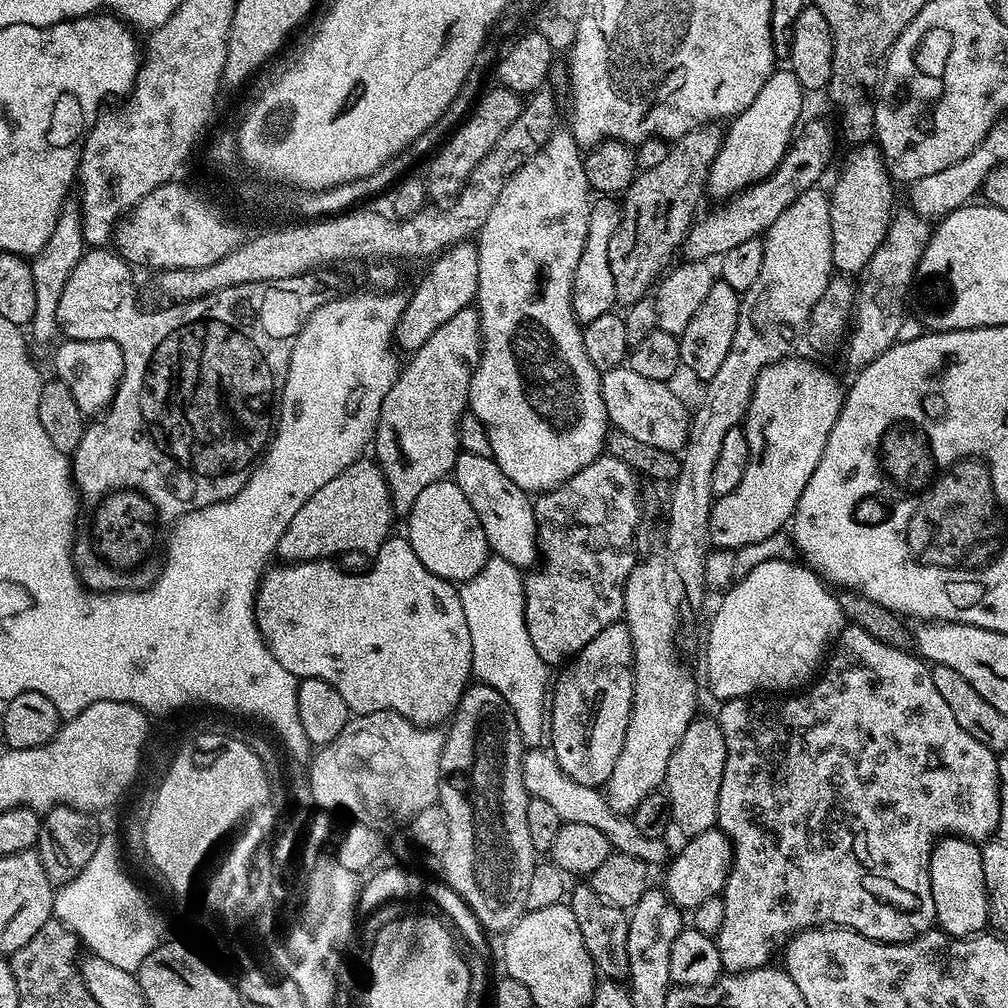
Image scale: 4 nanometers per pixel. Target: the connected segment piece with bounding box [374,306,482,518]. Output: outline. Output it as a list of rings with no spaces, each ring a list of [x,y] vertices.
[[[472,306],[458,310],[450,322],[442,322],[442,326],[438,326],[438,330],[434,330],[434,334],[430,334],[430,338],[426,338],[426,342],[422,342],[422,346],[411,353],[412,361],[399,369],[394,386],[390,386],[390,394],[386,394],[382,402],[374,437],[374,460],[386,478],[392,510],[397,517],[407,517],[418,494],[422,494],[426,486],[434,486],[434,482],[451,477],[456,457],[461,453],[458,438],[460,415],[468,408],[470,378],[480,361],[481,347],[480,313]]]

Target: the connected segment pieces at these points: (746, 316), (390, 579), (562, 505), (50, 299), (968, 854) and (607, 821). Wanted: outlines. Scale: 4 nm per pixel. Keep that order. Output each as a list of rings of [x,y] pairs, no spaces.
[[[817,186],[806,190],[806,194],[790,202],[790,206],[774,218],[764,233],[762,271],[758,273],[754,286],[742,294],[730,354],[722,358],[718,374],[703,385],[704,397],[690,416],[688,440],[679,453],[680,474],[670,488],[672,494],[664,540],[667,563],[692,608],[700,607],[708,592],[705,586],[705,558],[709,543],[709,512],[714,503],[710,478],[718,450],[722,448],[722,438],[726,438],[726,433],[743,421],[760,371],[776,360],[783,360],[793,351],[792,343],[807,333],[810,314],[834,276],[829,193],[822,189]]]
[[[393,535],[391,538],[384,541],[384,544],[374,554],[376,560],[372,564],[372,569],[369,572],[364,572],[361,576],[351,576],[348,572],[339,572],[335,568],[335,563],[328,560],[301,560],[299,562],[284,562],[279,566],[281,568],[269,567],[265,571],[264,575],[260,578],[260,586],[256,590],[256,625],[258,630],[262,634],[262,638],[266,642],[266,646],[270,650],[270,654],[274,654],[274,658],[278,662],[282,662],[282,666],[286,666],[286,670],[290,670],[290,674],[294,674],[297,678],[303,678],[309,680],[310,678],[318,678],[319,680],[325,680],[330,682],[330,686],[334,686],[338,690],[338,694],[342,694],[342,698],[346,702],[349,713],[363,714],[365,712],[397,712],[402,714],[407,720],[412,720],[415,724],[421,726],[440,726],[445,723],[451,717],[452,713],[456,711],[456,704],[462,698],[464,689],[468,687],[470,683],[470,677],[472,676],[472,647],[470,646],[470,626],[466,626],[466,614],[462,614],[462,602],[460,601],[460,593],[457,585],[451,580],[443,580],[438,578],[434,574],[430,574],[430,570],[426,570],[426,566],[422,566],[422,562],[418,562],[418,554],[414,554],[414,550],[410,546],[410,542],[403,535]]]
[[[601,454],[597,460],[590,462],[574,478],[562,482],[562,486],[551,488],[548,492],[539,493],[532,504],[534,518],[536,519],[536,542],[538,545],[539,564],[524,576],[524,617],[526,618],[526,634],[530,634],[530,642],[534,642],[534,650],[538,650],[538,658],[549,666],[563,665],[577,656],[593,638],[598,638],[606,626],[617,623],[624,614],[624,587],[626,578],[630,578],[632,567],[638,562],[636,556],[636,527],[640,524],[640,488],[636,485],[637,473],[624,461],[616,456]]]
[[[72,202],[65,203],[64,209],[60,211],[58,222],[54,226],[54,234],[50,234],[50,242],[46,242],[46,246],[42,246],[40,253],[31,261],[34,278],[34,318],[30,331],[32,331],[33,341],[36,339],[38,343],[44,344],[52,335],[57,335],[58,302],[65,300],[70,281],[77,271],[75,268],[79,266],[84,252],[86,253],[86,245],[84,231],[80,225],[79,207]]]
[[[946,836],[932,847],[928,873],[934,894],[934,910],[939,931],[953,938],[967,938],[989,927],[986,878],[982,874],[981,845],[962,836]]]
[[[543,747],[528,748],[525,751],[522,758],[522,782],[529,797],[542,798],[542,802],[549,804],[558,813],[558,818],[563,823],[594,826],[606,836],[615,851],[638,858],[646,865],[664,866],[669,863],[667,839],[656,839],[642,834],[631,815],[616,812],[608,805],[608,797],[599,787],[591,788],[582,782],[574,782],[574,778],[566,775],[551,751]]]

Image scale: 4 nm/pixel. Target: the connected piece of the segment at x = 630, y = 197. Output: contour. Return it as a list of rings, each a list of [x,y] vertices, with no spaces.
[[[715,123],[704,124],[700,128],[682,134],[682,138],[669,143],[668,153],[666,158],[662,158],[662,163],[653,168],[637,171],[634,182],[622,193],[618,230],[614,230],[614,238],[610,238],[610,270],[614,273],[614,294],[617,305],[627,306],[645,299],[653,285],[661,279],[665,269],[673,263],[672,255],[683,245],[694,220],[692,203],[700,195],[702,197],[705,195],[708,171],[716,155],[720,153],[724,133],[725,129],[719,123]]]

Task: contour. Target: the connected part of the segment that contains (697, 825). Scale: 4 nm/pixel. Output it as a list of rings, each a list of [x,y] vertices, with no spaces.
[[[701,715],[686,726],[682,742],[670,754],[670,766],[664,776],[671,823],[691,838],[717,827],[718,790],[722,790],[722,774],[726,770],[726,738],[720,729],[719,719]]]

